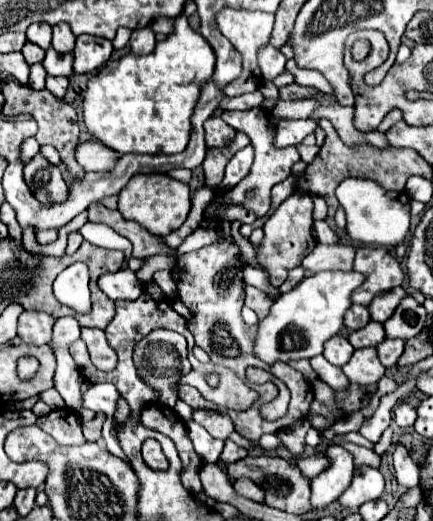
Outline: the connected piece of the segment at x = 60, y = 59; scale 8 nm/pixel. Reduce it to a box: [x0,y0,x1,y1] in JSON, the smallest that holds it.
[44,50,74,76]

